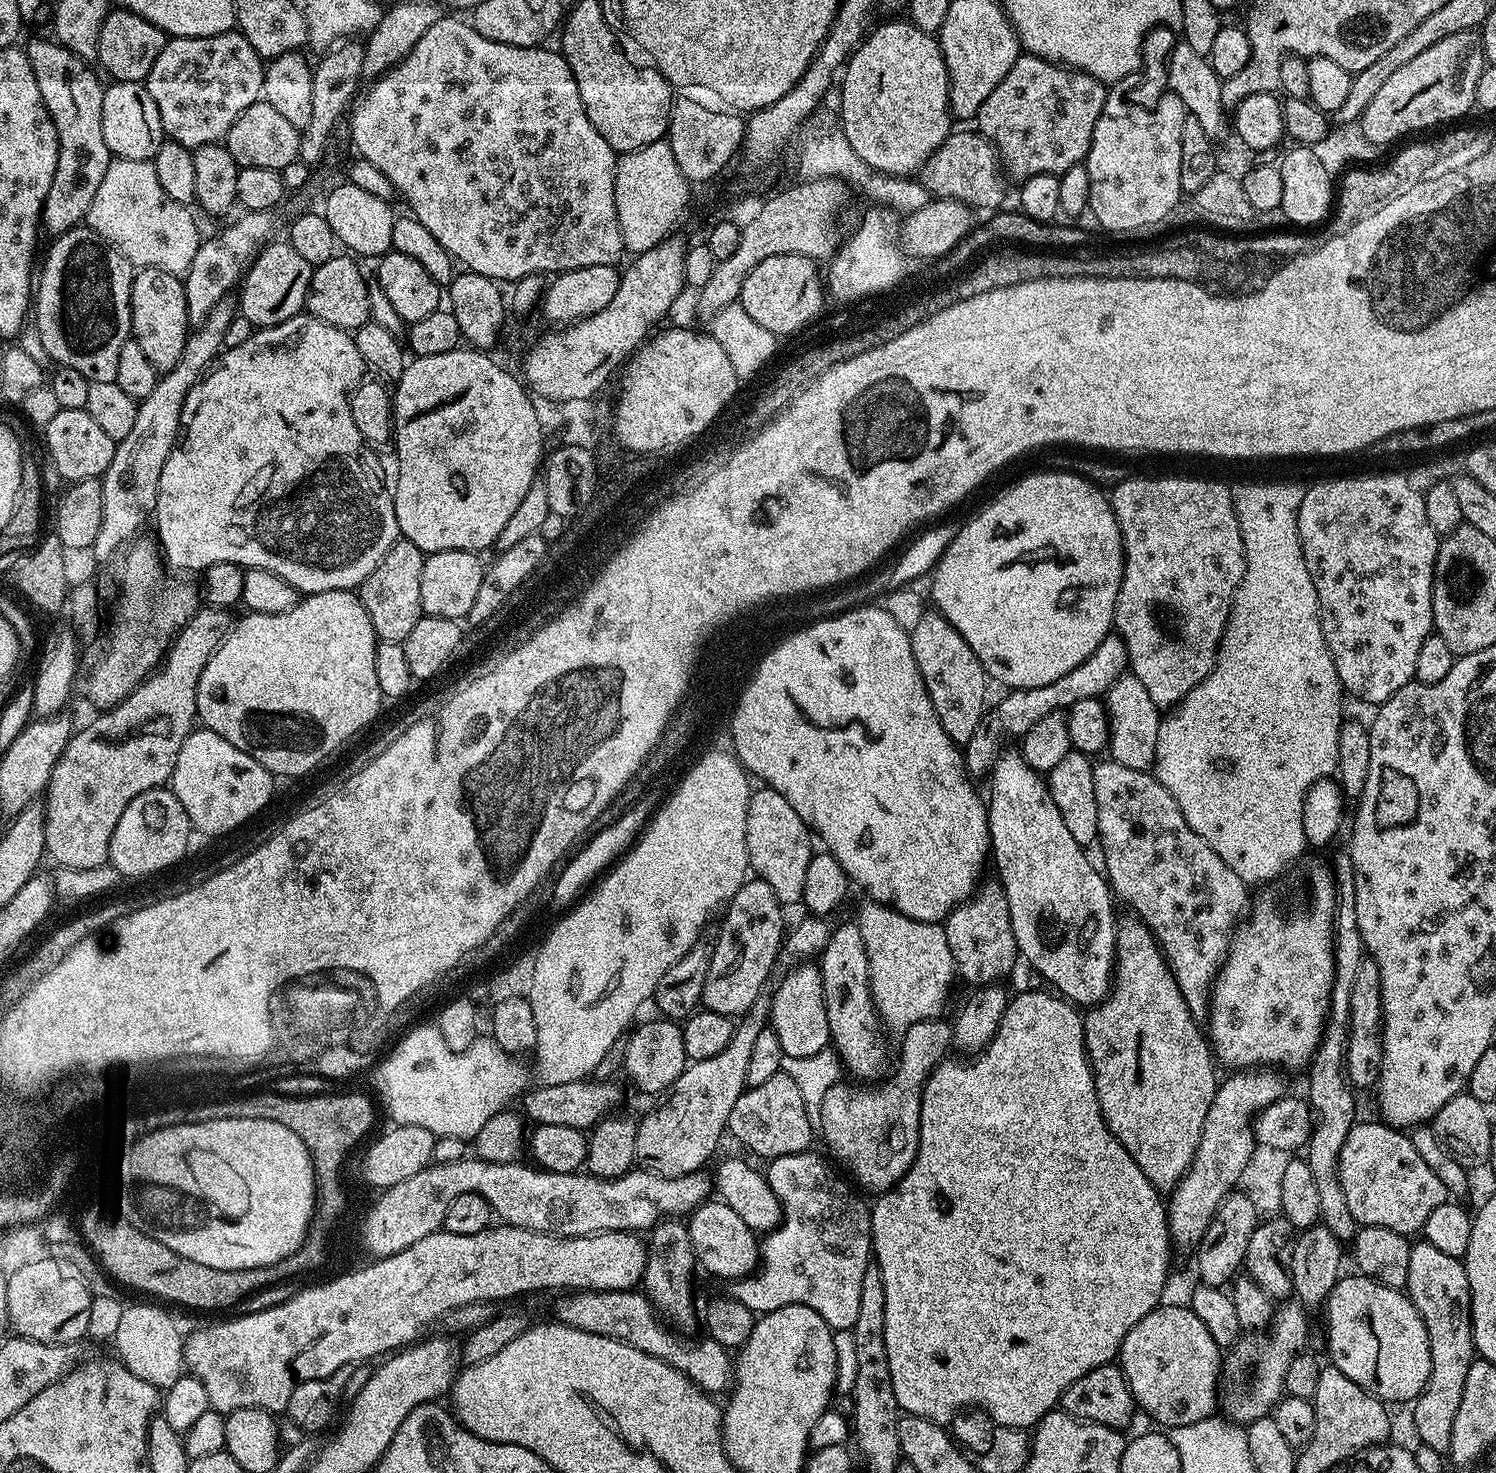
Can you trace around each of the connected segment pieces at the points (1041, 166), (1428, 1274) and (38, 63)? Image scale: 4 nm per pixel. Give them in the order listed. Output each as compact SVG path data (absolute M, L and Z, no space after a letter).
M1021 54L1014 66L1006 70L1006 78L994 86L990 98L982 102L974 117L974 124L980 135L985 136L996 148L1003 171L1011 179L1013 176L1016 182L1023 182L1034 174L1059 176L1061 172L1070 170L1070 166L1085 163L1094 126L1098 122L1098 114L1102 114L1107 97L1108 88L1090 74L1078 72L1075 68L1065 68L1063 64L1054 64L1041 56Z
M1427 1242L1412 1244L1410 1250L1410 1278L1406 1295L1418 1314L1424 1319L1430 1342L1430 1378L1423 1392L1416 1397L1412 1408L1412 1424L1416 1427L1417 1441L1430 1446L1430 1450L1447 1453L1450 1446L1450 1433L1454 1431L1454 1414L1458 1414L1458 1402L1462 1402L1462 1386L1466 1382L1466 1373L1470 1371L1473 1360L1478 1353L1472 1341L1472 1299L1470 1298L1470 1282L1463 1263L1450 1254L1442 1254L1435 1246Z
M34 38L25 43L24 49L59 138L58 165L44 208L84 208L88 211L112 159L106 138L102 138L105 85L87 61L62 47L59 41Z

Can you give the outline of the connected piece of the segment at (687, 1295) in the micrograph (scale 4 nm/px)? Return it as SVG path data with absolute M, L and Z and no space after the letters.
M665 1218L659 1220L652 1229L650 1229L652 1241L647 1241L646 1247L648 1257L646 1258L646 1270L642 1281L642 1291L647 1296L653 1309L669 1325L675 1326L680 1330L692 1330L695 1324L698 1324L698 1316L696 1320L696 1308L692 1305L692 1271L697 1271L698 1261L694 1254L694 1246L690 1242L690 1234L688 1233L687 1223L680 1218Z

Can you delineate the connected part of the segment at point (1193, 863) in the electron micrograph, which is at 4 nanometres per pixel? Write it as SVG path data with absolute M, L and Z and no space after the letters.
M1111 758L1100 759L1092 765L1094 798L1098 802L1098 844L1104 847L1102 868L1112 895L1119 903L1121 900L1129 904L1136 911L1133 913L1152 930L1152 937L1168 962L1168 970L1178 984L1182 998L1186 998L1190 1014L1197 1018L1207 1017L1212 984L1224 965L1228 945L1249 907L1249 885L1238 878L1238 874L1234 874L1234 870L1214 854L1214 850L1210 850L1206 838L1190 830L1186 818L1182 818L1182 810L1178 810L1178 802L1170 798L1170 790L1166 790L1151 771L1130 769Z

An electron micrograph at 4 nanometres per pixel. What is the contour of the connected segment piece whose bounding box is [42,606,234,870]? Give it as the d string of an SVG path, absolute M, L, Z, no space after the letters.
M197 607L193 616L181 626L169 643L162 667L138 684L121 704L101 711L100 717L90 721L81 732L80 729L73 731L66 750L62 750L50 774L50 782L43 797L45 800L42 800L44 846L47 855L53 856L60 868L94 870L95 867L107 865L110 838L114 834L114 826L118 826L118 818L122 818L122 810L126 810L126 806L130 806L130 802L138 798L138 794L165 787L171 781L178 750L194 731L198 720L198 678L202 678L206 662L210 662L214 650L218 650L218 646L231 630L234 623L232 615L227 608Z

